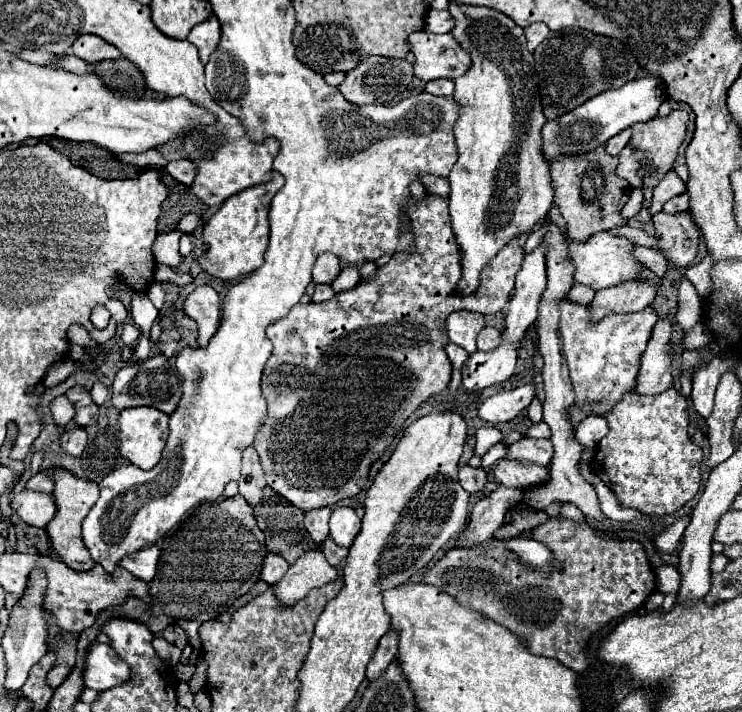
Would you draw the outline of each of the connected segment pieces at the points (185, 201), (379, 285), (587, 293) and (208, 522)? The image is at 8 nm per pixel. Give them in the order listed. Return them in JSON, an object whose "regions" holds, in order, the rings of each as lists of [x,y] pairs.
{"regions":[[[[164,171],[160,175],[160,179],[164,181],[164,185],[168,185],[168,197],[162,205],[162,215],[158,221],[158,231],[172,231],[174,225],[178,223],[178,219],[186,213],[204,213],[208,207],[202,205],[188,187],[180,185],[178,181],[174,181],[172,177],[168,177]]],[[[428,195],[422,203],[410,201],[408,219],[410,219],[410,227],[412,227],[412,231],[416,235],[416,253],[412,253],[412,255],[398,253],[384,267],[376,269],[374,277],[370,277],[366,281],[360,281],[354,289],[344,291],[344,293],[336,293],[330,301],[324,301],[324,303],[310,303],[310,305],[298,303],[298,305],[292,307],[292,311],[284,319],[280,319],[280,321],[276,321],[274,325],[268,327],[268,337],[274,343],[272,357],[268,359],[268,363],[264,367],[264,375],[262,375],[262,393],[264,393],[266,403],[268,403],[268,415],[264,419],[262,429],[258,431],[258,435],[254,439],[254,447],[258,451],[258,457],[260,457],[268,487],[272,487],[276,493],[286,497],[292,505],[296,505],[302,511],[312,511],[312,509],[320,509],[320,507],[332,507],[334,503],[338,503],[338,501],[342,501],[346,497],[354,497],[360,489],[364,489],[368,485],[370,465],[374,461],[378,461],[382,457],[382,453],[390,447],[390,443],[394,441],[396,431],[402,427],[402,423],[408,419],[408,415],[414,413],[422,401],[426,401],[428,397],[432,397],[432,395],[436,395],[436,393],[440,393],[440,391],[444,391],[448,387],[450,375],[452,375],[452,363],[448,361],[448,357],[444,353],[444,347],[448,343],[446,329],[444,329],[446,317],[452,311],[460,311],[460,309],[476,311],[476,313],[482,313],[482,315],[486,315],[486,313],[496,315],[496,313],[504,311],[508,301],[510,301],[510,293],[514,289],[514,277],[516,277],[516,273],[520,269],[520,263],[524,259],[524,251],[520,249],[518,239],[508,243],[496,255],[496,259],[490,265],[486,265],[486,269],[484,269],[484,273],[480,277],[480,287],[478,287],[476,293],[472,293],[468,297],[456,297],[454,299],[452,293],[454,293],[456,283],[460,279],[460,251],[458,251],[458,245],[456,245],[456,239],[454,239],[454,233],[452,233],[452,227],[450,227],[448,199]]],[[[574,283],[574,287],[570,289],[568,295],[570,295],[572,301],[578,301],[578,303],[590,303],[592,297],[594,297],[594,289],[588,289],[586,285]]],[[[240,495],[198,505],[174,533],[168,533],[158,541],[158,547],[160,561],[156,565],[156,577],[146,583],[152,603],[148,605],[138,597],[128,597],[128,601],[118,605],[110,615],[142,621],[154,635],[168,625],[180,625],[190,631],[192,645],[198,643],[196,637],[202,623],[226,611],[260,579],[268,551],[264,545],[264,533],[258,529],[252,515],[252,507]]]]}

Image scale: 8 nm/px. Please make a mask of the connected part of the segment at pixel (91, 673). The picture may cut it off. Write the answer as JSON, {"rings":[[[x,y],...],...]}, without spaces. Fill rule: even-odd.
{"rings":[[[96,643],[88,647],[82,675],[84,687],[104,691],[128,681],[130,677],[128,673],[130,673],[128,665],[122,659],[118,659],[110,645]]]}

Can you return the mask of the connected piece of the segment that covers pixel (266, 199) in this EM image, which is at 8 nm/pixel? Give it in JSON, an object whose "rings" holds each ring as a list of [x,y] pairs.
{"rings":[[[272,173],[272,181],[256,185],[254,189],[244,189],[222,203],[222,207],[206,221],[202,231],[202,241],[206,245],[206,251],[198,257],[198,261],[204,271],[224,281],[230,281],[240,275],[256,271],[264,263],[264,253],[268,249],[268,233],[270,233],[268,205],[282,185],[284,179],[280,177],[280,173]]]}

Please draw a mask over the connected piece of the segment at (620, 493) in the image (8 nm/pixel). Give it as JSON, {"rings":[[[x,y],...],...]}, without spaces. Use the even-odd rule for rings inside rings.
{"rings":[[[674,387],[658,395],[630,391],[606,419],[610,431],[598,443],[592,463],[622,507],[664,517],[696,495],[702,481],[702,449],[688,437],[688,401]]]}

